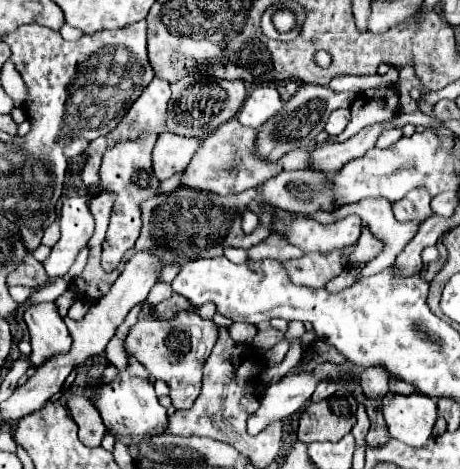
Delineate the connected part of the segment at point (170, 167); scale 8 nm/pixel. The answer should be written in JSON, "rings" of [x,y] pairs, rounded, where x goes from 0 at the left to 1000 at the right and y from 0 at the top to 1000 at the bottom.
{"rings":[[[367,279],[350,284],[333,318],[333,369],[341,382],[359,386],[380,369],[402,365],[428,313],[433,301],[420,292],[393,292]]]}

